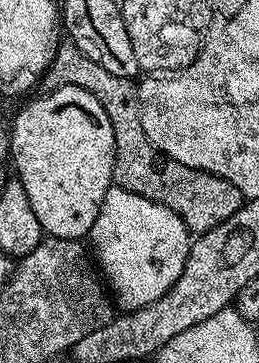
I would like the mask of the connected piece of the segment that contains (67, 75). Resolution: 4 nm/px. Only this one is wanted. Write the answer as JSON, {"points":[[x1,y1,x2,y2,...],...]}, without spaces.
{"points":[[69,40,63,42,55,49,50,66,40,81,41,85,46,85,46,88,79,86,100,100,114,129,114,182,117,186,128,192,136,192,136,196,144,196,156,204,164,204,164,208,172,208,172,212,184,220,187,230,195,235,216,228,242,206,242,193,228,184,228,180,203,170,188,168,161,154,151,144,140,120,138,82,135,79,112,76,108,68,96,64,96,60,87,56,79,46]]}

